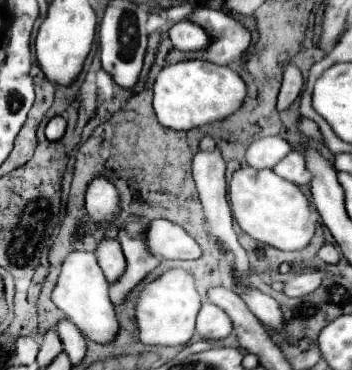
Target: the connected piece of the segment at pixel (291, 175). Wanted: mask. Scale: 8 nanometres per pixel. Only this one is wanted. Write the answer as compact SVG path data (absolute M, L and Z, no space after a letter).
M291 151L283 161L279 161L279 165L275 165L273 171L295 185L309 185L313 179L311 171L307 169L307 161L303 153L299 151Z

